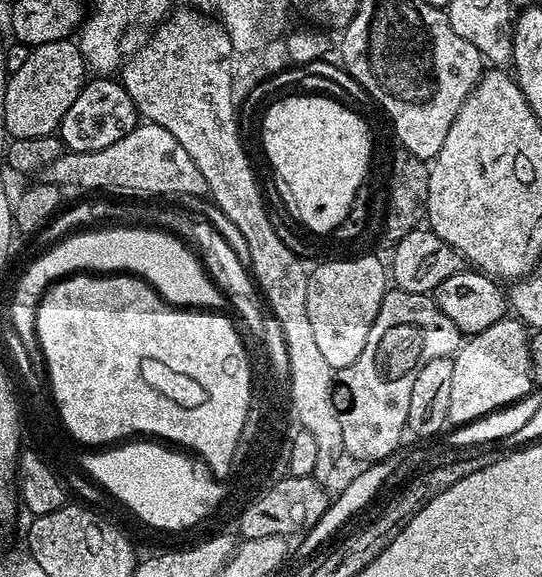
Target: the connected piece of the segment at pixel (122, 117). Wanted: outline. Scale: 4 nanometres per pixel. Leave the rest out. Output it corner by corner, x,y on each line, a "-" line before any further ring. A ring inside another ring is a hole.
92,79
85,83
78,98
74,98
74,106
66,110
58,129
60,140
69,152
93,152
102,150
106,146
114,146
118,138
122,138
138,123
136,104
119,79

